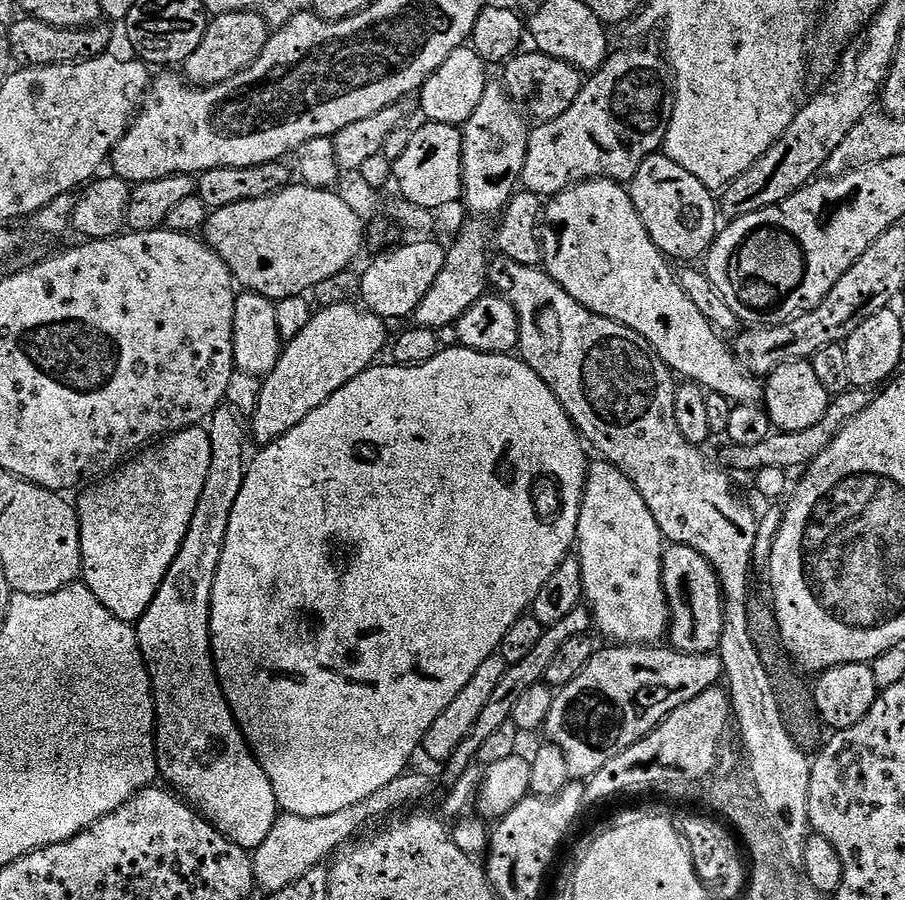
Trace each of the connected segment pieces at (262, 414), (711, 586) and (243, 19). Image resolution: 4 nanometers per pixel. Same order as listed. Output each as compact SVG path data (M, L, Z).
M332 304L321 312L313 311L304 329L281 347L272 372L263 377L264 385L260 388L252 420L250 416L251 439L253 436L260 446L272 443L296 426L310 410L330 398L330 394L373 367L375 356L383 348L385 351L389 339L384 327L384 317L375 316L363 306Z
M669 543L662 552L660 580L664 584L666 636L671 647L682 652L711 651L723 630L723 601L720 580L710 562L690 546Z
M231 12L215 17L209 23L204 41L182 65L182 72L193 85L209 88L212 84L229 80L234 74L246 70L266 46L270 29L257 12Z

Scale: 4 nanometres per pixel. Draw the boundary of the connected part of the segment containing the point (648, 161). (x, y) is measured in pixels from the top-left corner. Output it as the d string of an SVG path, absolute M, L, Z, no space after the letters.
M653 154L648 156L642 162L642 166L638 166L638 170L634 174L634 178L630 181L630 191L634 206L638 210L638 214L642 218L642 222L646 226L646 230L650 234L650 238L659 246L661 252L663 252L665 256L671 258L673 261L690 260L686 262L692 262L694 261L692 259L694 259L695 256L702 255L703 252L711 246L712 239L716 236L716 204L712 201L712 196L714 196L713 189L706 187L701 180L701 177L697 175L697 173L691 172L687 166L681 164L679 159L673 158L668 154Z

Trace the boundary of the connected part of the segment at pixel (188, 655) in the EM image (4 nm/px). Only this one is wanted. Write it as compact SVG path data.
M228 402L221 403L220 407L212 413L206 424L208 430L208 443L210 445L210 459L208 462L208 473L206 474L206 486L202 486L202 494L198 498L198 506L194 506L194 518L190 518L190 526L186 530L186 538L182 538L180 549L176 557L172 559L172 565L166 570L162 582L158 586L152 601L146 610L140 615L139 620L135 621L136 641L140 647L140 656L144 659L144 665L148 667L148 679L152 681L152 702L154 705L154 743L156 746L156 766L161 777L165 776L171 787L191 807L195 808L208 823L213 824L221 834L228 840L232 840L239 848L245 850L255 850L257 846L266 838L266 834L272 829L278 815L278 805L274 798L274 790L270 786L270 780L266 778L266 772L256 761L256 757L235 716L232 715L232 705L224 697L224 689L220 686L220 681L216 675L214 661L212 658L212 643L208 634L208 605L212 601L212 577L216 571L216 563L220 556L220 545L224 542L226 526L229 522L230 510L238 496L238 490L241 489L246 471L246 456L244 460L244 436L246 440L246 420L240 417L240 412L236 408L231 408Z

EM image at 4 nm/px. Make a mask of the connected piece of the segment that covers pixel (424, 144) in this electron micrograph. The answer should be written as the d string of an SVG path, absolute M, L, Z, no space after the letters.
M421 123L421 128L412 132L410 146L402 158L394 161L394 184L400 187L399 195L429 210L444 208L459 201L464 194L462 178L462 146L464 137L455 124Z

